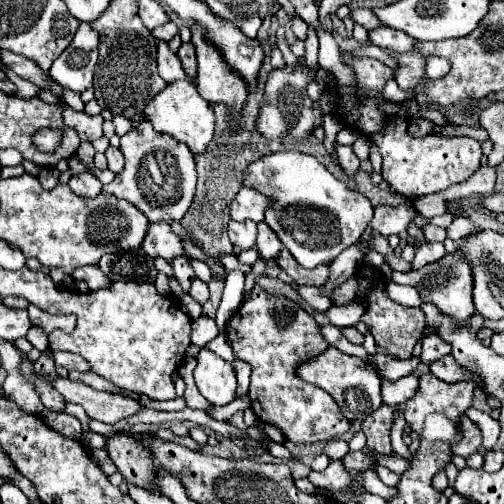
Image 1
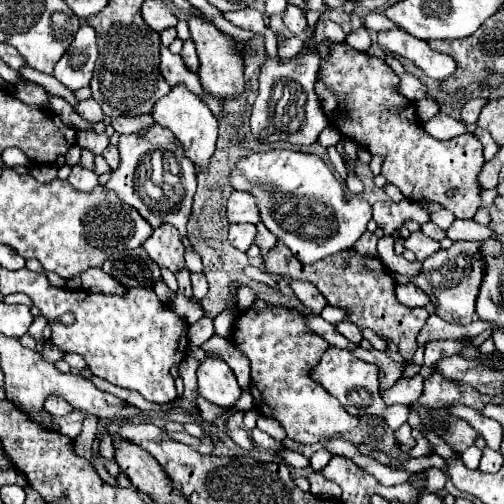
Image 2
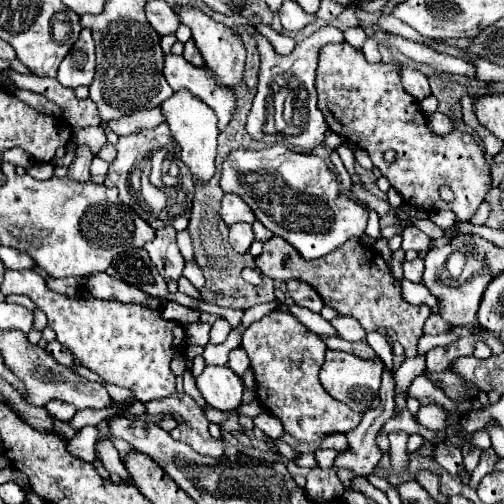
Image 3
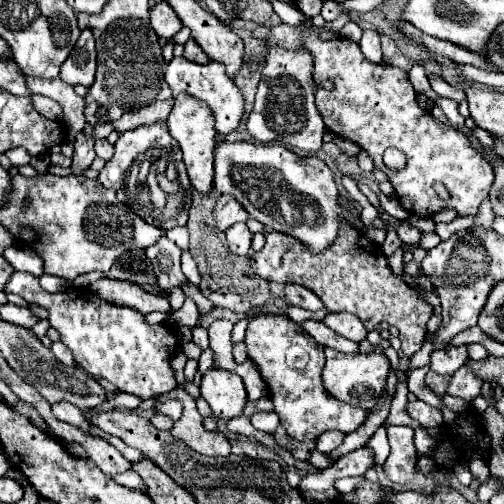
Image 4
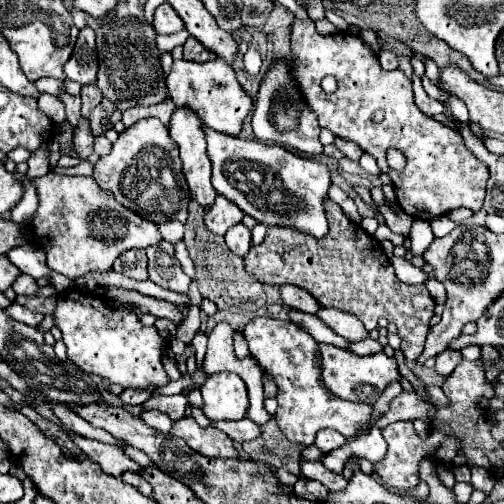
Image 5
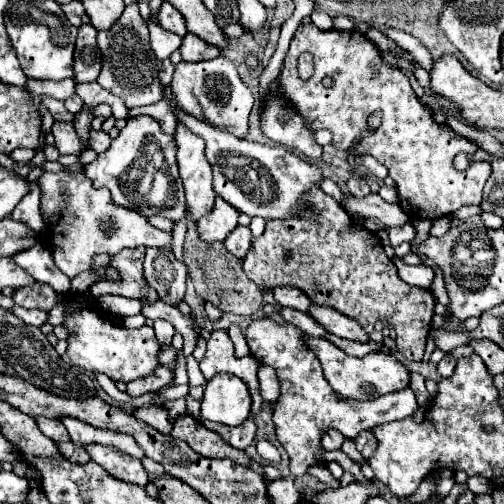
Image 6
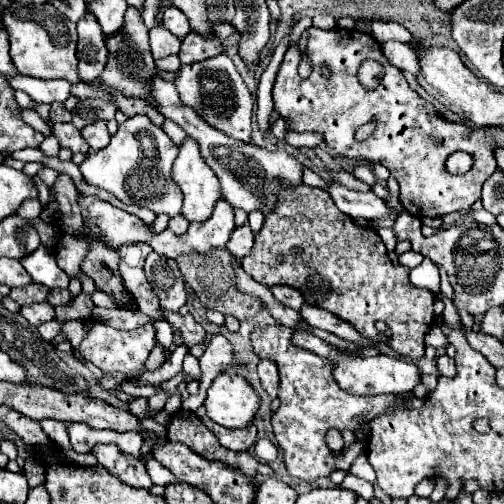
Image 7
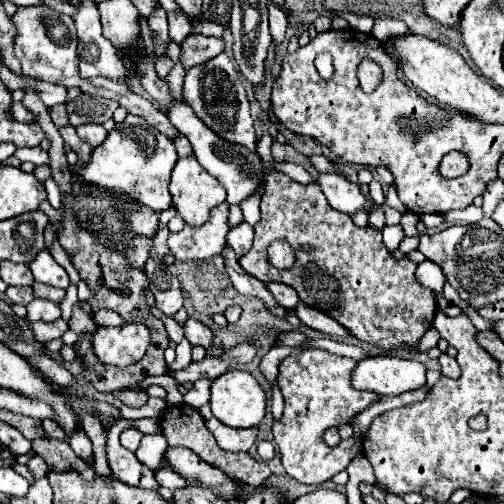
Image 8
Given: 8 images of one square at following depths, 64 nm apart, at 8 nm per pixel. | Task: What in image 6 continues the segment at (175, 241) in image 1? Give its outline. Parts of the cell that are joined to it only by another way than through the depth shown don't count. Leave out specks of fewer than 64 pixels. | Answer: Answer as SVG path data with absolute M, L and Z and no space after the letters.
M148 248L144 278L158 292L164 304L178 306L184 300L188 274L184 264L172 252L164 252L164 248Z

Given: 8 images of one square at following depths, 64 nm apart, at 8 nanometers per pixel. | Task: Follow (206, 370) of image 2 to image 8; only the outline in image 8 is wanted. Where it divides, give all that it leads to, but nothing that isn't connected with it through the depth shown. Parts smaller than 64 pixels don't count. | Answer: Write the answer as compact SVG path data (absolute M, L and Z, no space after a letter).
M228 370L226 374L222 374L220 378L216 378L212 382L210 388L212 396L210 396L210 406L214 416L230 426L230 428L252 428L258 426L266 414L266 394L262 390L262 386L256 382L256 378L250 372L244 370Z

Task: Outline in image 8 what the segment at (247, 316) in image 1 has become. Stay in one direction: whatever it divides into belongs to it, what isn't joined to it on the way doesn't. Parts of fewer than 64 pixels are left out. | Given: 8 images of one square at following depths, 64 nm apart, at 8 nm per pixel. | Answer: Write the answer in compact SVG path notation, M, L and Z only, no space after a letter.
M302 350L296 356L288 356L280 364L278 386L284 394L284 416L274 422L274 442L278 444L282 464L286 472L302 484L322 484L352 462L362 452L360 442L340 442L340 446L328 448L322 442L324 430L340 424L350 424L352 418L376 402L374 392L356 390L350 384L356 360L338 356L326 350Z

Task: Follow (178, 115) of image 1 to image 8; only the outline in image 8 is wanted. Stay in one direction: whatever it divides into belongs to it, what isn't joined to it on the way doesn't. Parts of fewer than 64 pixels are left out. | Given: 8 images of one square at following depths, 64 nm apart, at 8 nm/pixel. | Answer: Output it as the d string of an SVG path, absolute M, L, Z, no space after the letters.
M194 156L176 162L168 188L180 218L190 226L202 226L208 220L210 210L226 200L222 184L204 172Z

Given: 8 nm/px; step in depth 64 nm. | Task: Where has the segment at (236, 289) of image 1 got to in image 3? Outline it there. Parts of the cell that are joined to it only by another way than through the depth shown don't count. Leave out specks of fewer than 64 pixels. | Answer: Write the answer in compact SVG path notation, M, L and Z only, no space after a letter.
M218 318L218 320L212 324L212 330L210 330L210 344L214 344L214 346L222 344L222 342L228 338L230 330L232 330L230 322L224 320L224 318Z

